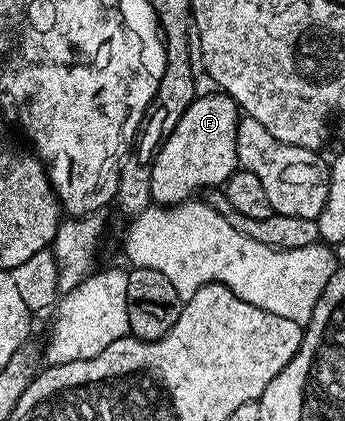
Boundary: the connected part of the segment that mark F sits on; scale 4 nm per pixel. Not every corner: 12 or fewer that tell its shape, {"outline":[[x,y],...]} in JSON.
{"outline":[[196,95],[151,161],[151,199],[182,204],[240,167],[241,109]]}

